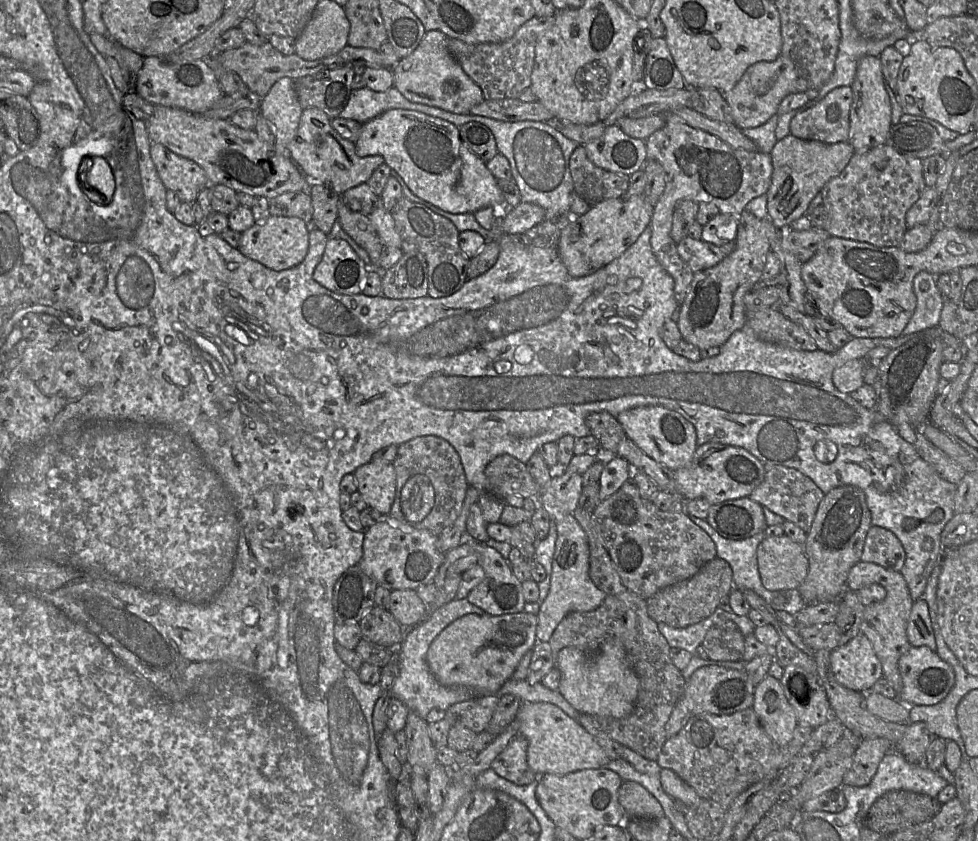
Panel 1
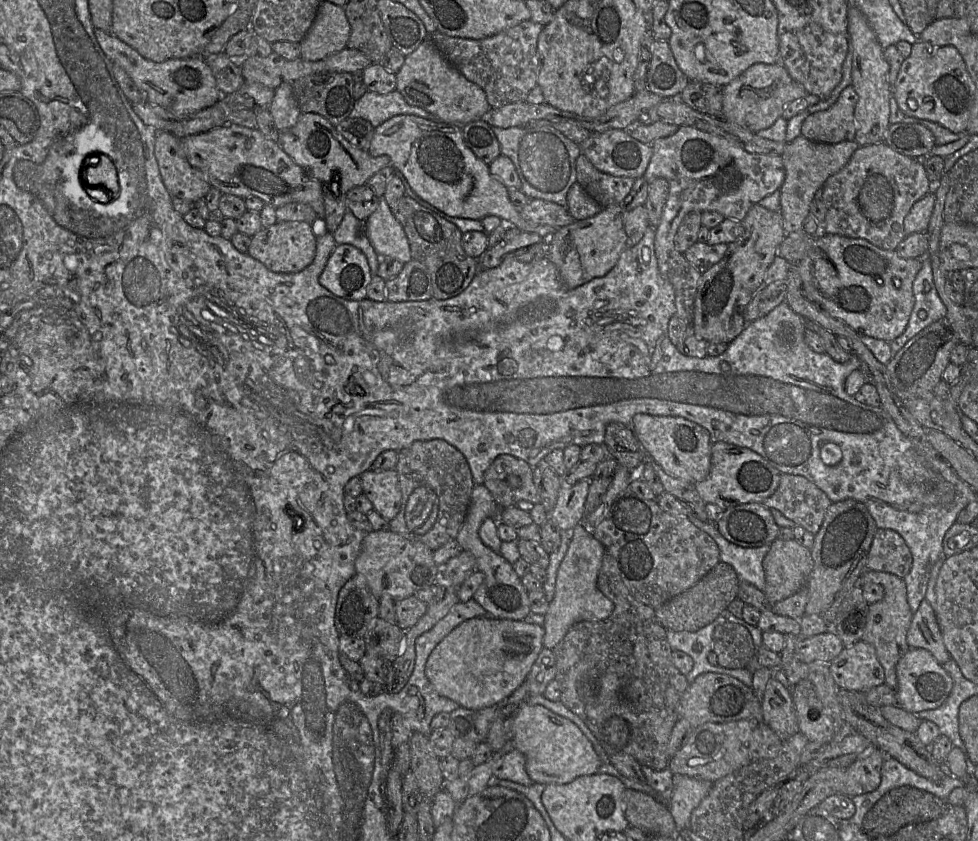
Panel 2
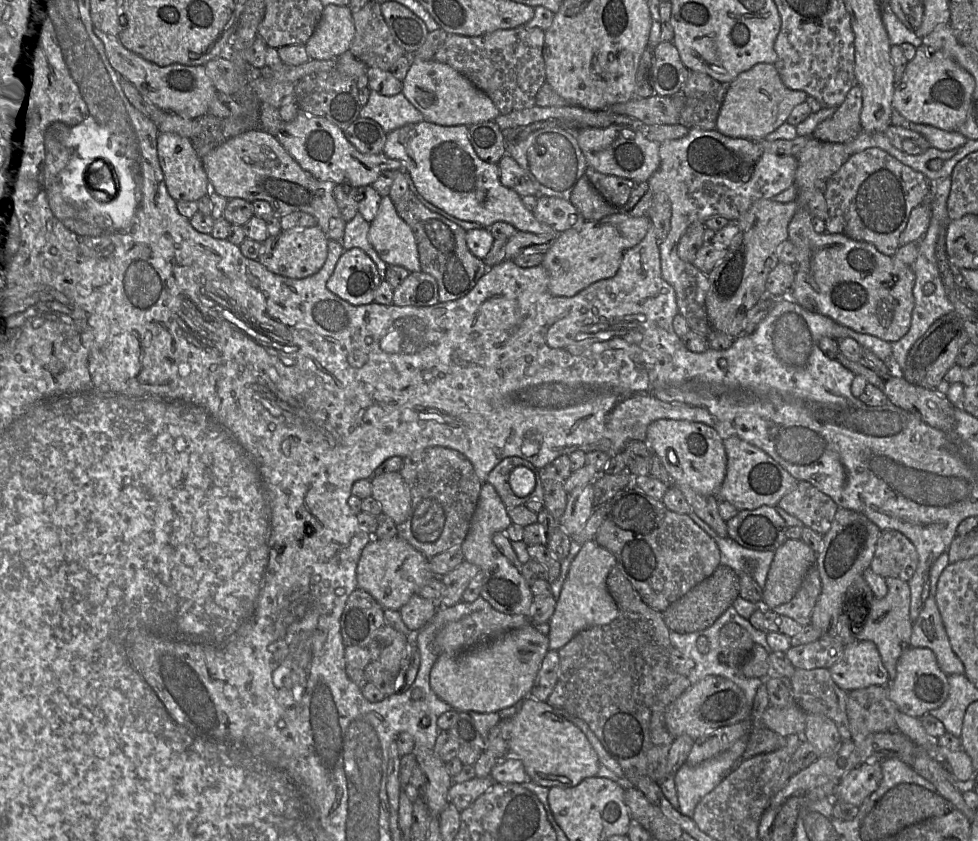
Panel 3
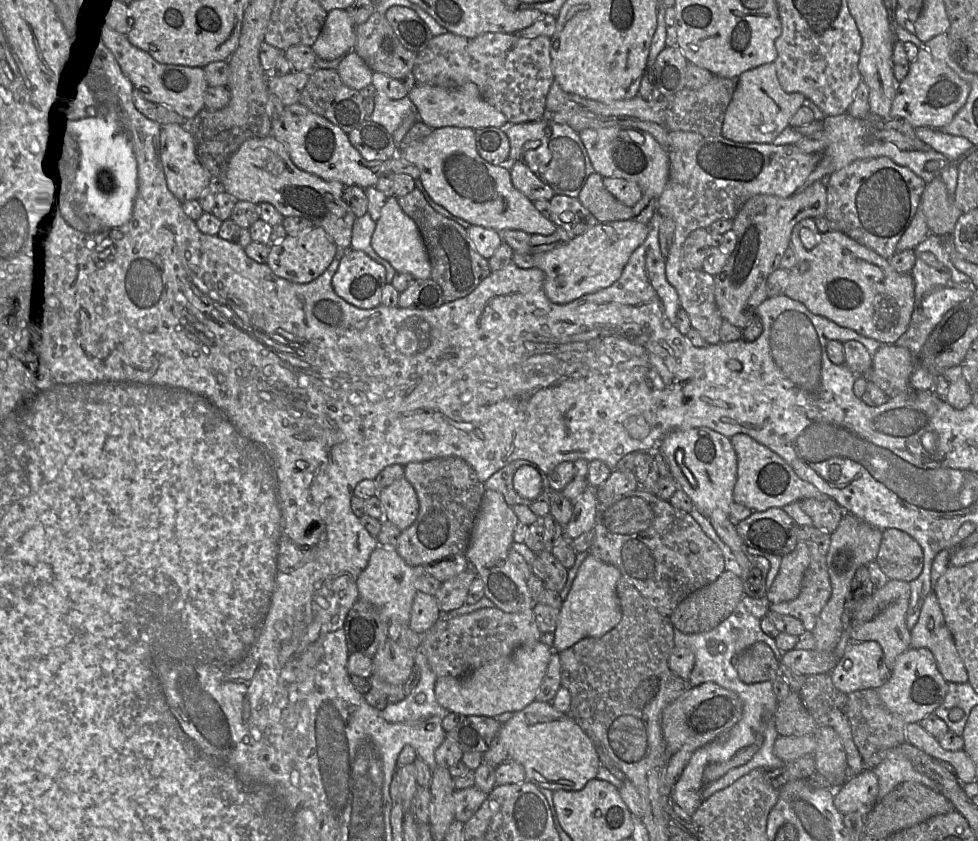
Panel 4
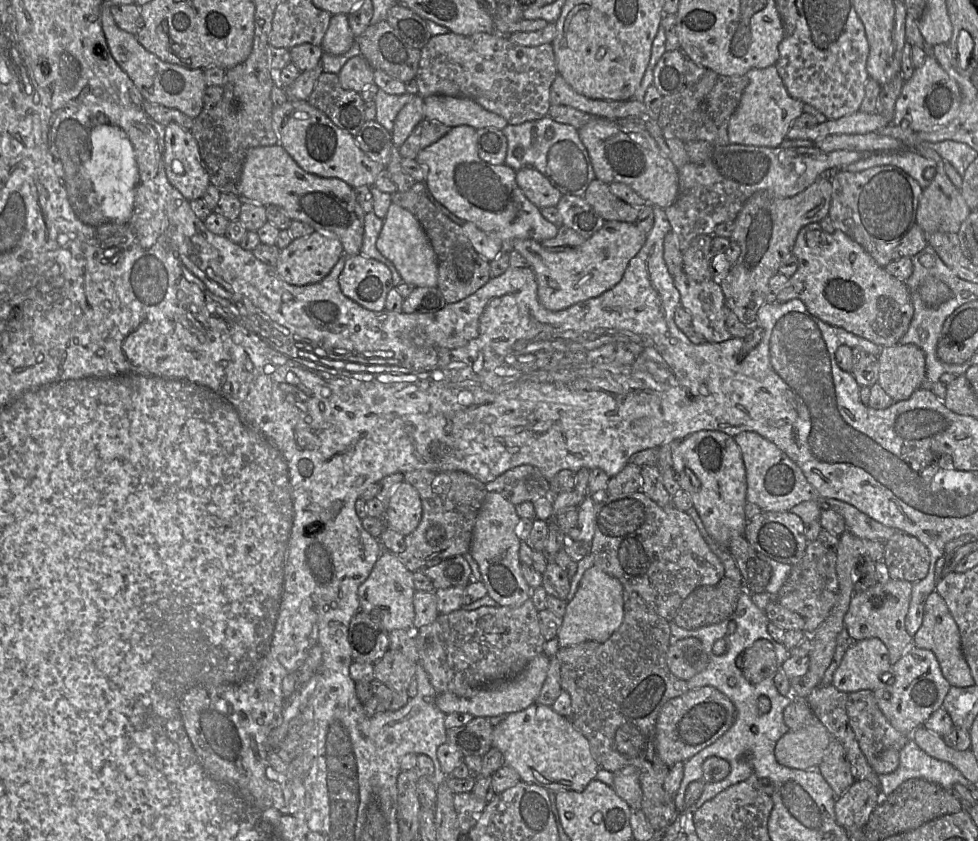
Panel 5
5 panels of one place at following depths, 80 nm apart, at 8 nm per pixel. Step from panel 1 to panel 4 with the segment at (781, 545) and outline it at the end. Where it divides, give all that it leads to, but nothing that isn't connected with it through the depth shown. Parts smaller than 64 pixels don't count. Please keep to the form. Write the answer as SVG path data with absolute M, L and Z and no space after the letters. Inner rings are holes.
M799 541L791 553L782 557L780 570L766 593L771 604L789 602L799 595L809 563L808 543Z

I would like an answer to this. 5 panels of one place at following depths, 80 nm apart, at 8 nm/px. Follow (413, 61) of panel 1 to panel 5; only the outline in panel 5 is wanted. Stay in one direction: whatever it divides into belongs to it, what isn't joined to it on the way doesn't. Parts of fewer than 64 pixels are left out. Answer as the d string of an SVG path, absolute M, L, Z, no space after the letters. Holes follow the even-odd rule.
M432 95L423 99L424 118L437 120L450 128L467 125L476 130L483 128L503 130L508 125L504 118L468 98Z

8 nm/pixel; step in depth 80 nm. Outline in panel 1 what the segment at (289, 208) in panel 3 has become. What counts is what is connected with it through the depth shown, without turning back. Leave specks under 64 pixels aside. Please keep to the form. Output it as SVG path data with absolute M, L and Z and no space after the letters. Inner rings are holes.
M154 106L146 122L151 143L159 143L179 156L197 163L206 173L210 185L225 185L236 192L245 192L269 200L287 192L306 191L311 187L301 170L288 155L279 153L275 144L262 140L255 130L244 130L229 120L208 120L188 111L164 106Z

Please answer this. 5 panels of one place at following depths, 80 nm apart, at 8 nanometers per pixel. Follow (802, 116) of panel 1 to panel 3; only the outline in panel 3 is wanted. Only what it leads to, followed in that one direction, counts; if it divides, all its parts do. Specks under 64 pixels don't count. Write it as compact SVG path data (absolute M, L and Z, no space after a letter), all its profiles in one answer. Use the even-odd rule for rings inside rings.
M855 84L835 112L817 125L812 138L829 143L849 142L861 131L859 118L861 107L862 90Z

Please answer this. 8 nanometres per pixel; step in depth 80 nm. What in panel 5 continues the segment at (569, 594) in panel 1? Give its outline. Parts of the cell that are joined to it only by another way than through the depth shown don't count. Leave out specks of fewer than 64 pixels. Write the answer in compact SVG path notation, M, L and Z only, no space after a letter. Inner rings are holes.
M597 565L587 569L575 596L567 603L562 625L557 634L560 648L588 641L603 643L608 640L624 619L623 592L621 582L602 571Z

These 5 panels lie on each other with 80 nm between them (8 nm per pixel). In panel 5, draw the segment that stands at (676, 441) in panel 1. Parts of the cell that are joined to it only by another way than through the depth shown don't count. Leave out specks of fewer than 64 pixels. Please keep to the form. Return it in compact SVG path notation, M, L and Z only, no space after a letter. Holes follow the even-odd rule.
M701 430L680 440L672 452L672 469L676 474L681 490L687 492L692 499L693 507L697 510L708 534L724 549L728 550L731 540L744 536L748 520L745 516L747 504L746 470L741 450L734 437L711 430Z

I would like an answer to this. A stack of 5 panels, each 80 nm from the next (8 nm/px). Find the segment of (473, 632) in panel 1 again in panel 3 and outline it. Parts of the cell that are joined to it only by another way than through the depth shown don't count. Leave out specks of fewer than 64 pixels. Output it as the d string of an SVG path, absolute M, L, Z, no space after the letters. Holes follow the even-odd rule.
M531 623L500 638L452 658L437 656L430 670L430 687L457 712L498 712L530 695L542 661L549 651L549 639Z

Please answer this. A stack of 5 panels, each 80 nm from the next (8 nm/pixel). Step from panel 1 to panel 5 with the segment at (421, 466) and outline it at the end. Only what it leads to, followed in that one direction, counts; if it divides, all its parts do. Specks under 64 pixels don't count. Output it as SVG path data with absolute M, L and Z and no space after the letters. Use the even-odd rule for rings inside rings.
M412 470L404 474L404 481L419 492L422 502L422 518L417 528L405 536L405 550L398 556L411 572L456 555L470 553L475 522L485 495L485 484L462 471Z

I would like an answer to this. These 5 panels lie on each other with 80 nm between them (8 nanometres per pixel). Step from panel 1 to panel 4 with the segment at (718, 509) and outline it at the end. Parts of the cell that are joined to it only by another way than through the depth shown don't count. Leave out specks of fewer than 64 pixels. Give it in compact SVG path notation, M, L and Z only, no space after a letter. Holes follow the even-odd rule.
M776 507L754 511L748 518L735 524L737 533L749 548L781 557L791 553L799 542L796 538L798 526L782 508Z

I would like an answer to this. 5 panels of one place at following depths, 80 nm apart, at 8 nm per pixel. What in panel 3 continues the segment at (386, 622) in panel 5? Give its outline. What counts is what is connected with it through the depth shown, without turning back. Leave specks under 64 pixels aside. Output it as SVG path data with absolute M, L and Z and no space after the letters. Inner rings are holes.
M399 537L372 540L363 548L357 564L357 585L384 609L398 610L432 578L429 559Z

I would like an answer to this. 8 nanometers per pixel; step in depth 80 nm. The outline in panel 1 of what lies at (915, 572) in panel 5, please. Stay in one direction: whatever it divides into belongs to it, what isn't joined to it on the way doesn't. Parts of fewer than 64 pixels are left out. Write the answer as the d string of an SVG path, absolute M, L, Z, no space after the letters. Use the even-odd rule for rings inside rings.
M871 526L868 530L860 560L899 572L905 562L905 550L890 530Z

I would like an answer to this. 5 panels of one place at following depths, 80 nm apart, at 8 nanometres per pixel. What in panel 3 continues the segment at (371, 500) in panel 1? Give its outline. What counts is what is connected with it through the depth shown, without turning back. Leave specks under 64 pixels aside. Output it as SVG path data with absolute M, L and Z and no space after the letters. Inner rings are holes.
M389 472L371 477L372 493L396 525L406 521L411 511L411 494L400 472Z

